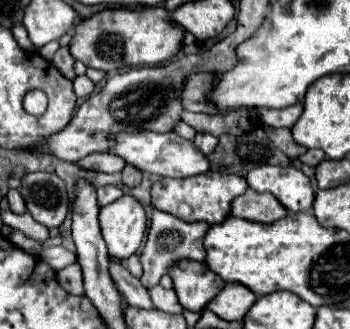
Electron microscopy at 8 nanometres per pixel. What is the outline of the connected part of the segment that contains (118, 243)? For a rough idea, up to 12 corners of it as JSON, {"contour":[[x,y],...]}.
{"contour":[[132,194],[100,210],[108,254],[126,260],[146,236],[146,210]]}

